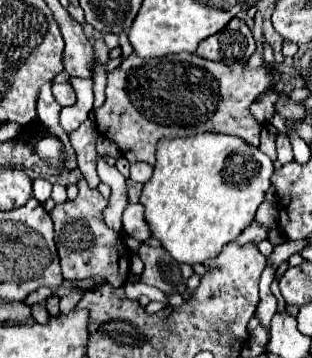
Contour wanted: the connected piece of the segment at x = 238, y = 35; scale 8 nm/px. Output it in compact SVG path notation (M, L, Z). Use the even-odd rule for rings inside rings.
M234 17L220 33L204 39L196 55L210 59L210 61L220 61L220 63L246 63L248 57L254 53L256 41L252 37L250 27Z

